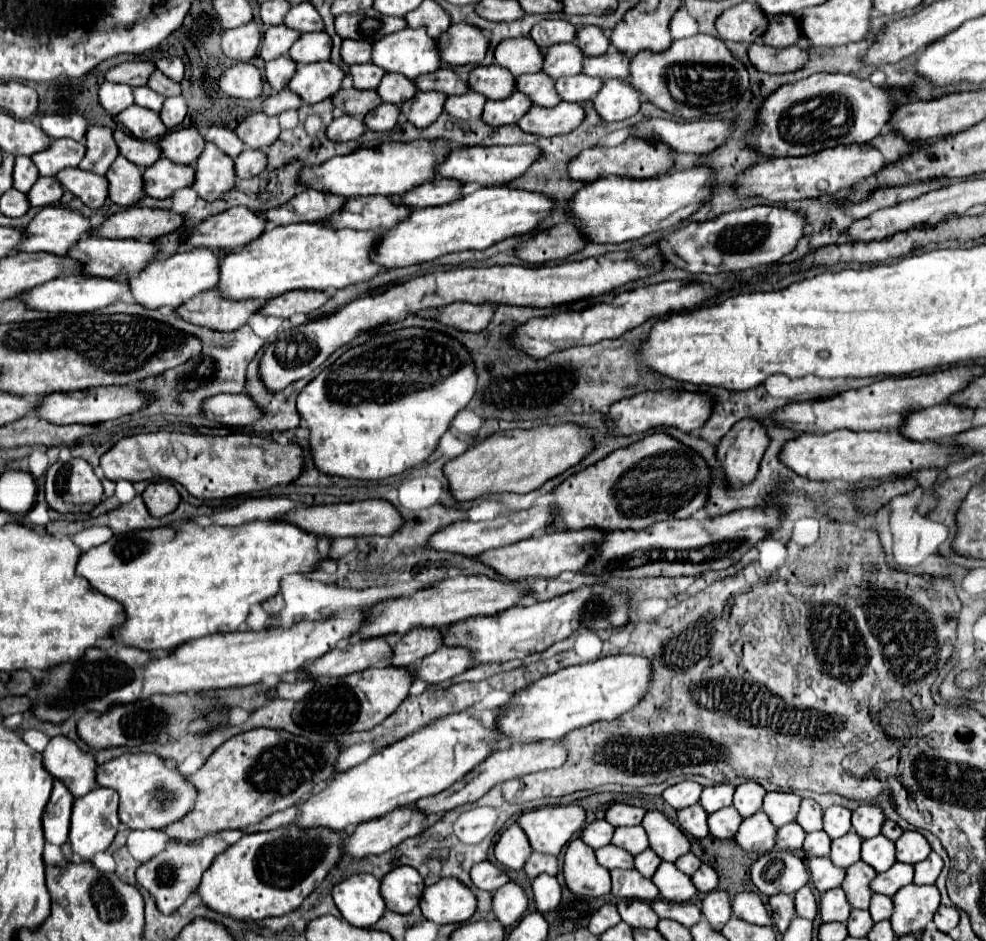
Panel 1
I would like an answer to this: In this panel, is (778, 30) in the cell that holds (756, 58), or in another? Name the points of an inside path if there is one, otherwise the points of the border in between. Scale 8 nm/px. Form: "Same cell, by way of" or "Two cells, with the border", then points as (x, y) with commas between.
Two cells, with the border (761, 41), (765, 43), (765, 45), (770, 45), (771, 47), (778, 48), (790, 47), (795, 43), (801, 43)

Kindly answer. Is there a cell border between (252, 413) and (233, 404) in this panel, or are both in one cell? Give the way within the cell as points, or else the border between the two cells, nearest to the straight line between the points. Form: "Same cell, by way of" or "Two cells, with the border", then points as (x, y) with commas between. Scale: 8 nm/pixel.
Same cell, by way of (243, 404)

